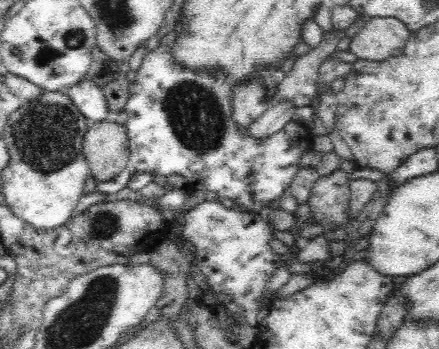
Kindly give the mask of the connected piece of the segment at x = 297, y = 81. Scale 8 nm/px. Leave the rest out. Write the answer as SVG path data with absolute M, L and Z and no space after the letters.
M323 30L321 40L312 51L295 56L292 68L285 72L286 77L279 84L272 106L283 99L290 99L296 107L308 106L316 93L320 65L338 49L344 36L345 30Z

